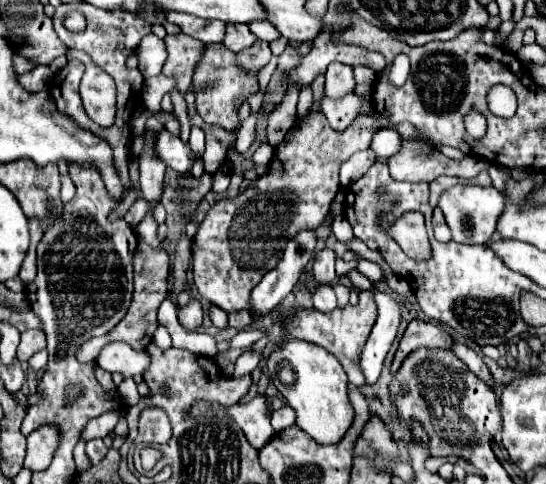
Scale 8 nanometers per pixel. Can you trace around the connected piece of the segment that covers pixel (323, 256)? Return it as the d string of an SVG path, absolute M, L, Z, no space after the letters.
M322 248L312 262L312 278L316 284L328 284L332 286L336 280L336 272L334 272L334 258L336 254L328 248Z

